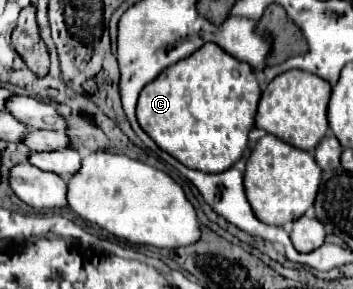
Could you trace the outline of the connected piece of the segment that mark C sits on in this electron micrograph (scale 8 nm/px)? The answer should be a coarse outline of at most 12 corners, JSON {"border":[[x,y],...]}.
{"border":[[204,44],[162,70],[136,116],[200,172],[246,150],[260,86]]}

